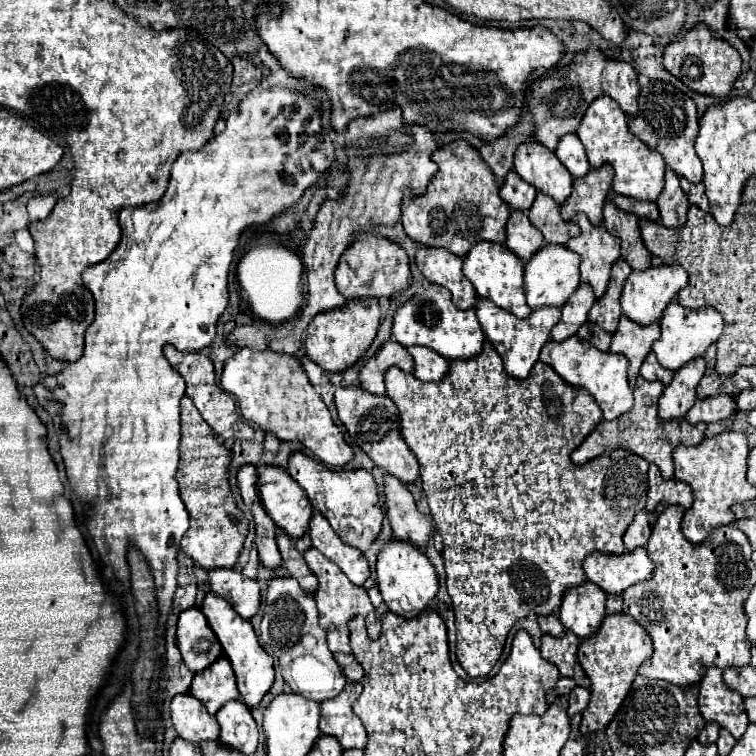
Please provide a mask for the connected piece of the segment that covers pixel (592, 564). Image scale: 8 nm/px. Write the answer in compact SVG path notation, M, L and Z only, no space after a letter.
M636 547L634 551L622 555L606 555L594 551L584 559L584 571L588 579L600 585L606 593L614 595L624 593L624 589L638 581L650 579L652 569L652 559L644 547Z

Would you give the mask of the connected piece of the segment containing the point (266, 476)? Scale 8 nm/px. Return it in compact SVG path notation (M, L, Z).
M262 465L256 469L258 473L258 493L262 499L262 505L266 509L266 513L274 519L274 523L278 527L282 527L292 539L298 539L304 535L304 531L308 529L308 521L312 517L312 503L306 495L306 491L302 491L302 487L290 477L290 473L282 467L276 465Z

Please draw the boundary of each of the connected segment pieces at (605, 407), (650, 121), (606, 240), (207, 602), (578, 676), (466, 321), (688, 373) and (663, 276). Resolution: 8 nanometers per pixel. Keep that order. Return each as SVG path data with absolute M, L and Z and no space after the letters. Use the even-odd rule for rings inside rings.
M572 335L562 343L554 343L552 339L542 347L540 359L554 367L554 371L570 385L584 387L600 405L604 419L616 419L632 407L632 389L628 385L628 359L624 355L614 355L610 351L600 351L592 343L578 339Z
M646 81L638 97L638 115L630 123L630 131L642 139L650 149L658 151L668 169L686 177L690 183L702 181L702 163L694 151L694 139L698 133L698 111L696 103L666 81Z
M578 213L576 221L580 235L572 237L566 247L582 257L580 277L592 285L596 297L602 297L610 279L610 267L620 257L620 239L610 235L602 225L590 223L582 213Z
M208 591L204 595L204 601L202 601L202 613L206 615L212 631L216 633L224 653L228 655L230 663L232 663L232 669L236 673L236 681L238 681L238 691L244 699L244 703L252 709L252 707L258 707L258 703L262 701L262 697L270 691L272 683L274 683L274 667L272 667L272 657L258 645L258 639L256 639L256 633L250 625L250 621L242 619L232 607L230 603L226 603L226 599L214 595L212 591Z
M564 631L562 637L554 637L550 633L544 633L542 645L540 645L540 655L546 661L554 663L562 677L570 677L576 681L576 685L590 689L590 681L576 659L578 645L580 645L578 635L574 635L570 631Z
M432 283L426 295L414 295L404 305L396 309L394 323L392 323L392 337L404 345L424 345L440 353L444 359L470 359L482 351L484 333L476 319L474 307L472 309L458 309L450 299L450 291L442 285Z
M692 359L690 363L686 363L686 367L674 371L672 383L664 387L664 393L658 401L658 415L662 419L678 419L686 415L686 411L696 401L696 385L700 383L704 369L704 359Z
M658 265L648 267L646 271L632 271L630 279L626 279L622 289L622 311L626 317L636 321L638 325L656 323L662 317L664 307L678 295L678 291L688 283L688 273L682 265Z

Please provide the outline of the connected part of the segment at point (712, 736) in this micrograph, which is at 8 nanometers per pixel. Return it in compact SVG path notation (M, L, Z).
M710 721L710 723L706 723L706 727L702 729L702 735L698 737L702 743L716 743L716 739L718 739L718 729L720 729L720 725L718 723L714 723L714 721Z

